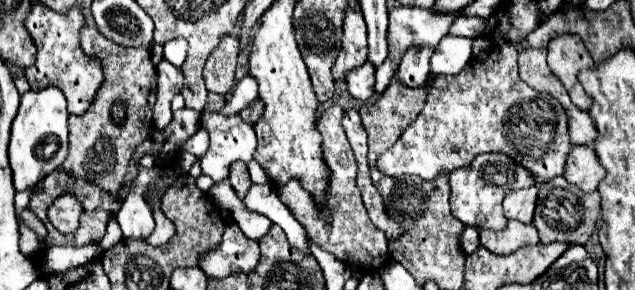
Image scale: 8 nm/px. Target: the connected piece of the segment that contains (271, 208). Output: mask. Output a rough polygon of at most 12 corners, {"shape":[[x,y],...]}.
{"shape":[[252,184],[244,204],[308,250],[304,226],[280,202],[274,186]]}

